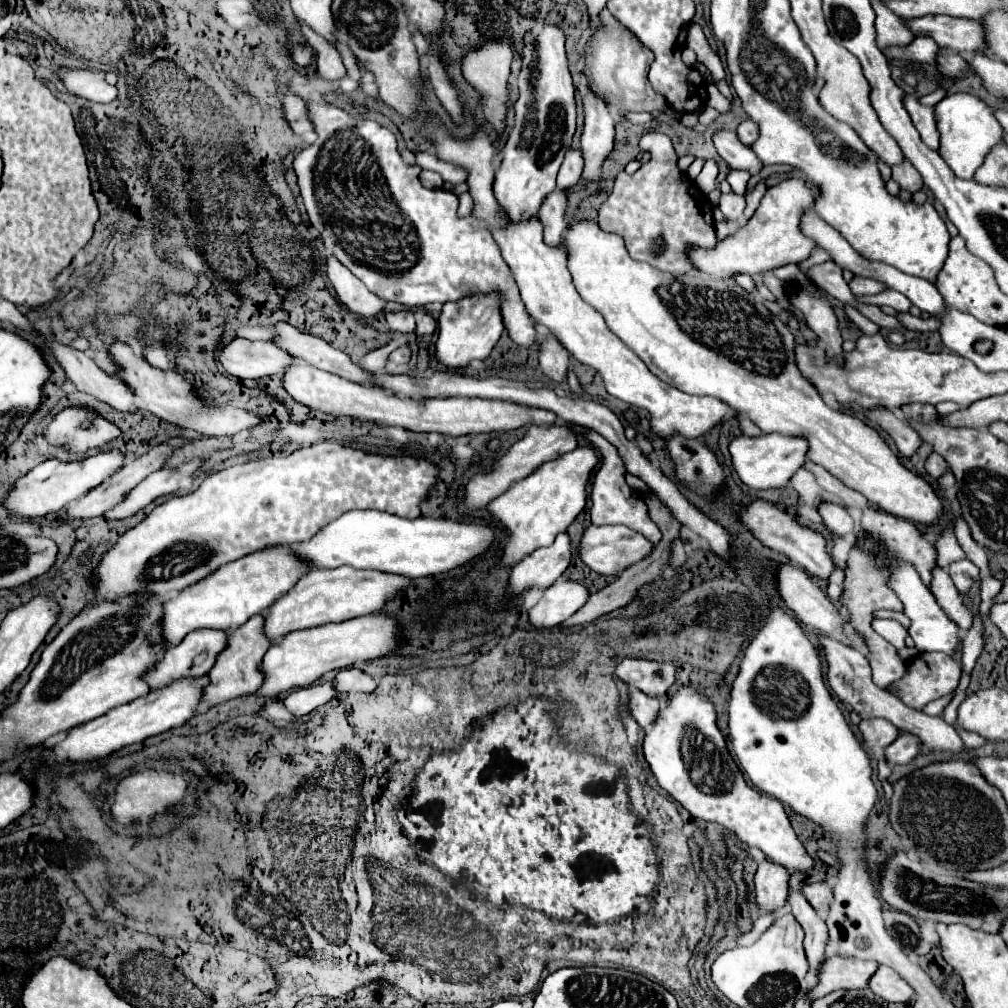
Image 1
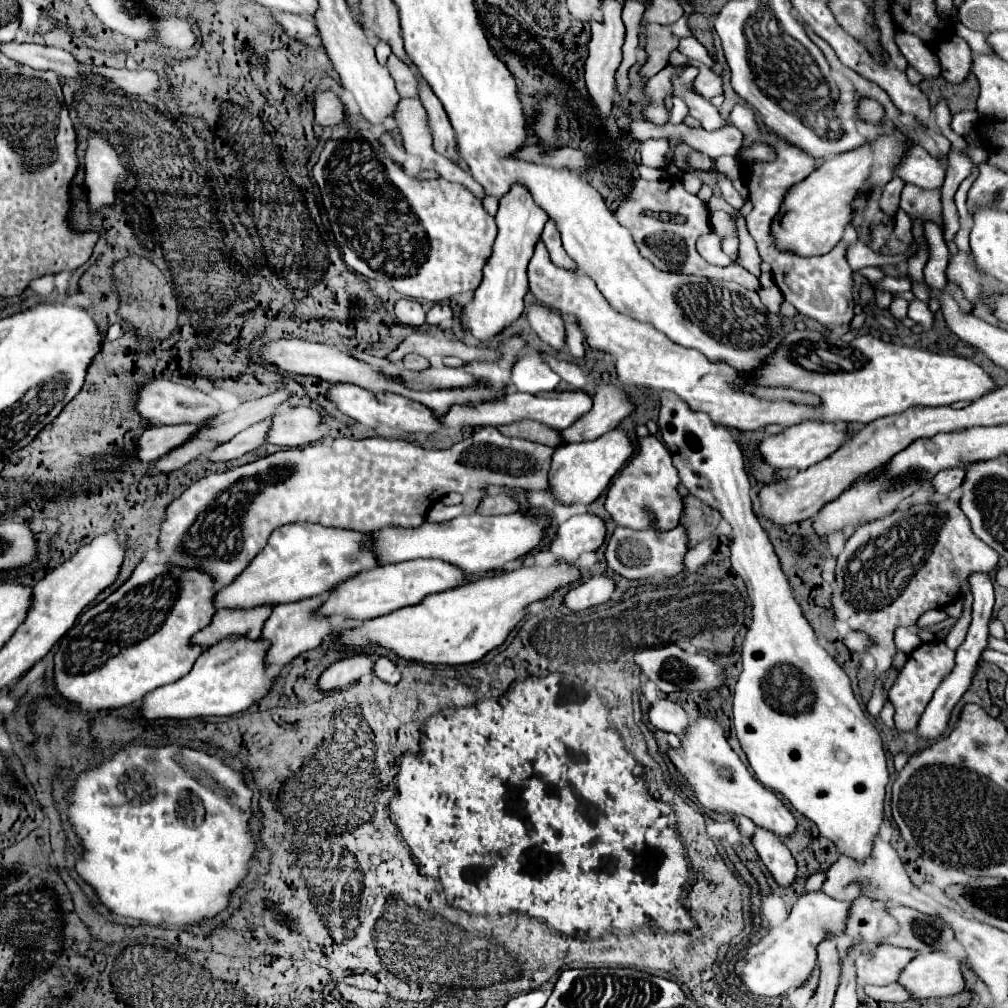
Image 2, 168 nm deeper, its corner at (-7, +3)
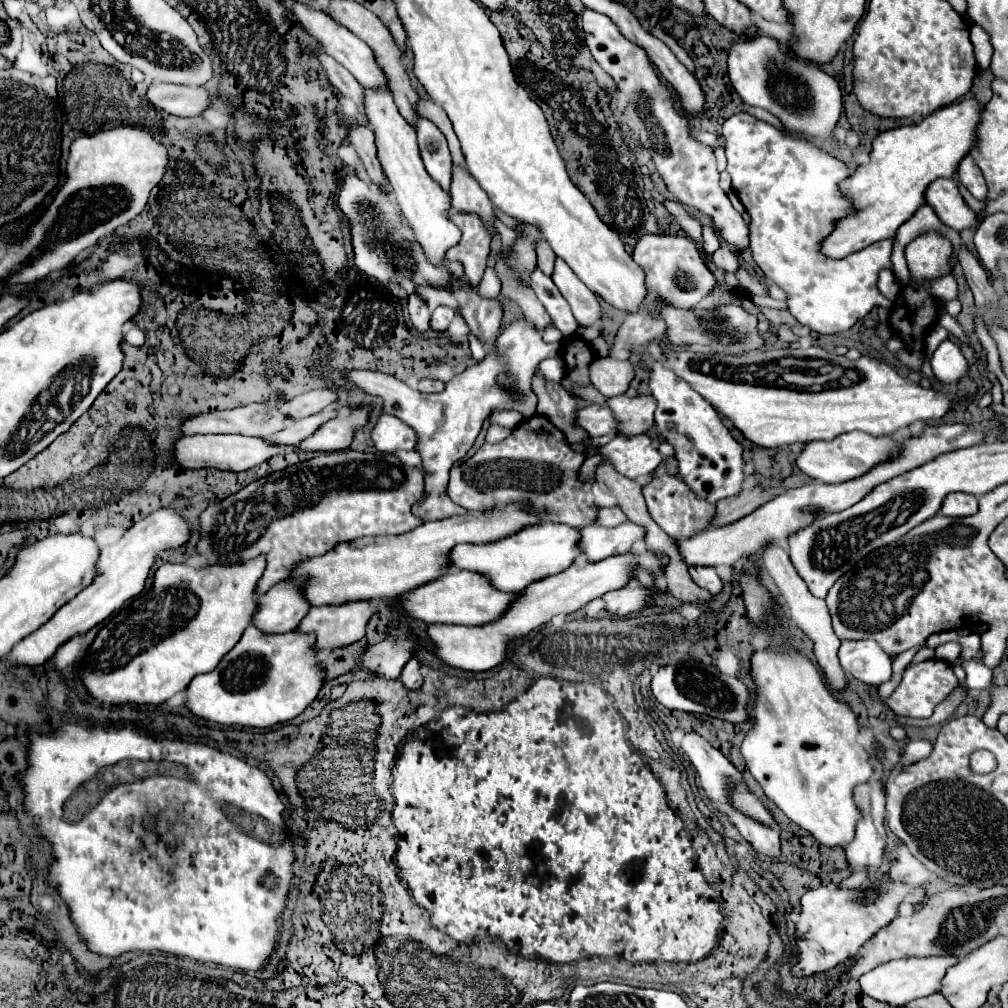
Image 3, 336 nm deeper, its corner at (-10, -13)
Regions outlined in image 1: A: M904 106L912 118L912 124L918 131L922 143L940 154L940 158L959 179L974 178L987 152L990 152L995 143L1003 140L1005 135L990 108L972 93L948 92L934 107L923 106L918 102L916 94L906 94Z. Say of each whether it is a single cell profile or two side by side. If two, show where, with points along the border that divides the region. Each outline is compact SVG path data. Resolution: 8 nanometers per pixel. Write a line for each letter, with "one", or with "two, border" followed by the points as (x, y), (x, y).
A: two, border (934, 107), (934, 122), (939, 135), (937, 151)

